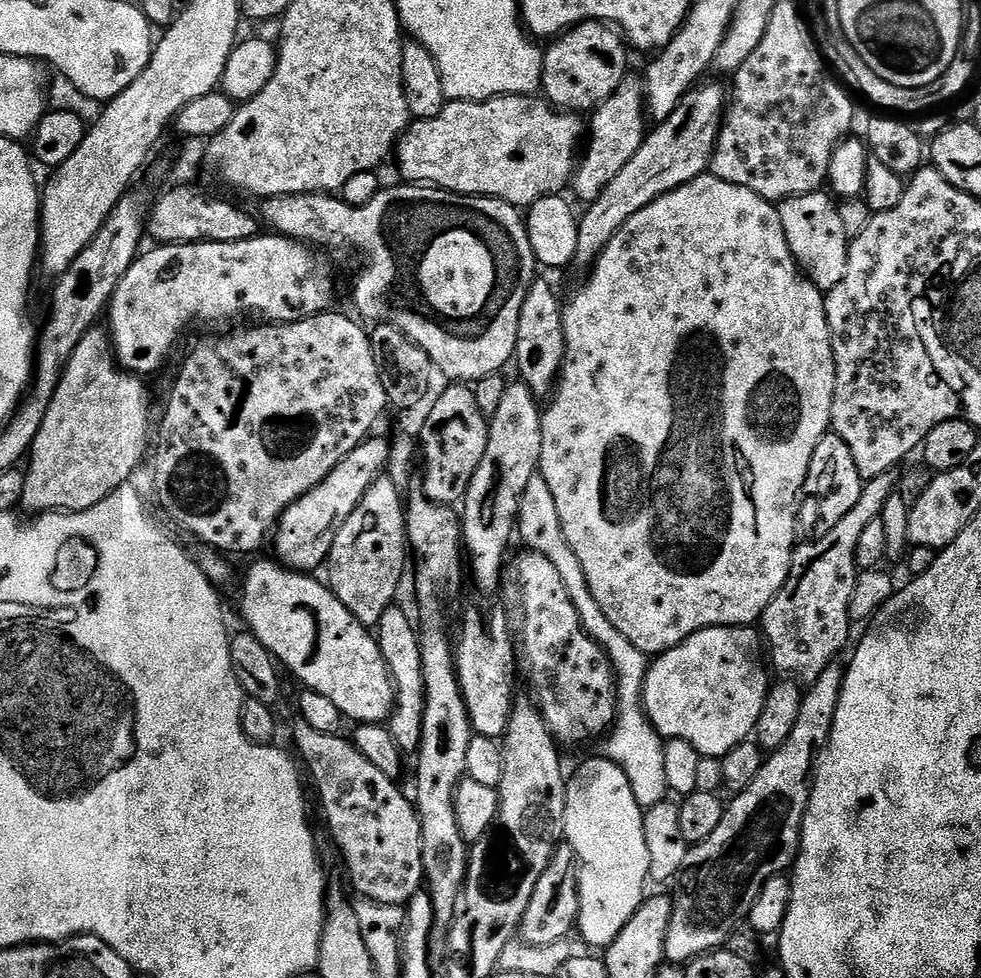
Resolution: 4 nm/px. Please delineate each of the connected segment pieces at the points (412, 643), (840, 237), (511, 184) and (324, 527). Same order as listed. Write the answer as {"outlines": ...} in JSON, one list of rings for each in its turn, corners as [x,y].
{"outlines":[[[[393,606],[386,610],[386,614],[382,614],[382,618],[374,626],[374,635],[392,676],[392,688],[396,692],[396,701],[392,703],[392,714],[386,721],[386,727],[401,753],[412,754],[420,747],[424,717],[424,679],[418,628],[413,617],[411,620],[399,606]]],[[[821,190],[783,201],[779,209],[782,230],[786,230],[786,242],[790,246],[792,257],[800,271],[808,277],[808,281],[827,294],[834,286],[838,286],[838,282],[842,282],[848,265],[850,237],[846,230],[842,230],[837,201],[827,191]]],[[[539,95],[534,96],[496,96],[493,100],[454,100],[445,104],[442,114],[438,118],[429,120],[412,120],[408,128],[400,137],[395,149],[395,159],[408,160],[407,179],[411,183],[421,186],[443,188],[445,192],[457,192],[460,196],[490,196],[507,204],[513,204],[518,210],[527,210],[534,202],[538,202],[547,196],[559,196],[569,187],[570,181],[578,167],[576,156],[576,143],[581,143],[582,133],[585,131],[584,124],[579,115],[571,112],[556,111],[547,100]]],[[[369,438],[359,444],[323,482],[314,490],[310,490],[302,498],[296,500],[280,515],[280,523],[274,529],[274,544],[276,540],[275,559],[285,568],[293,572],[305,574],[315,573],[315,568],[325,567],[330,550],[334,546],[336,532],[354,514],[354,506],[362,502],[366,490],[378,479],[388,467],[389,441]]]]}

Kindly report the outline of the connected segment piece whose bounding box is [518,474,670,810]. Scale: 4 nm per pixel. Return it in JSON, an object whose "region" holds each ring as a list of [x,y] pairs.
{"region":[[[539,474],[530,478],[526,485],[526,494],[522,494],[518,536],[525,540],[527,547],[533,552],[545,556],[554,564],[554,570],[562,576],[562,582],[578,610],[584,628],[594,637],[612,661],[612,670],[616,673],[616,702],[618,711],[616,723],[612,725],[603,741],[603,751],[609,760],[613,760],[630,778],[630,790],[634,790],[634,798],[641,808],[647,810],[665,803],[670,793],[666,782],[666,768],[663,765],[664,740],[654,730],[644,712],[644,679],[648,673],[649,657],[642,650],[635,648],[629,640],[622,638],[614,626],[602,614],[598,602],[594,602],[594,594],[590,594],[588,583],[584,577],[582,566],[570,550],[566,542],[566,534],[562,534],[562,522],[558,518],[558,506],[554,506],[554,494],[550,494],[550,486],[546,486],[546,478]]]}

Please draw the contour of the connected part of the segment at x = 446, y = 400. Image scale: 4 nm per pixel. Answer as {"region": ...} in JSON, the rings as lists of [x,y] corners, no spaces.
{"region":[[[456,382],[448,388],[436,401],[431,401],[432,409],[424,420],[424,429],[418,432],[418,440],[422,445],[422,466],[424,462],[424,480],[422,487],[426,498],[430,498],[434,504],[447,504],[456,506],[461,503],[470,486],[470,478],[474,478],[474,470],[478,470],[478,462],[482,462],[482,454],[486,454],[486,442],[488,441],[489,417],[480,413],[480,404],[476,396],[471,392],[471,387]]]}

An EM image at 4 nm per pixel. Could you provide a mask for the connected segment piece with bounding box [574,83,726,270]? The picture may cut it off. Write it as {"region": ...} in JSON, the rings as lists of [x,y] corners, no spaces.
{"region":[[[703,84],[684,97],[670,118],[659,121],[656,129],[645,135],[638,154],[634,154],[634,158],[618,170],[606,190],[602,190],[602,194],[598,194],[598,198],[585,207],[588,209],[578,220],[575,267],[591,269],[602,250],[610,246],[610,238],[614,238],[614,234],[618,234],[618,230],[622,230],[622,226],[638,214],[638,210],[709,171],[712,152],[716,149],[716,136],[726,111],[726,88],[720,84]]]}

